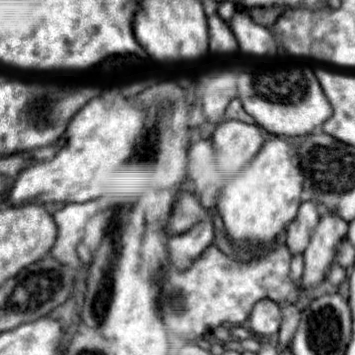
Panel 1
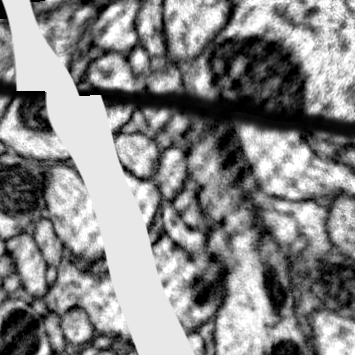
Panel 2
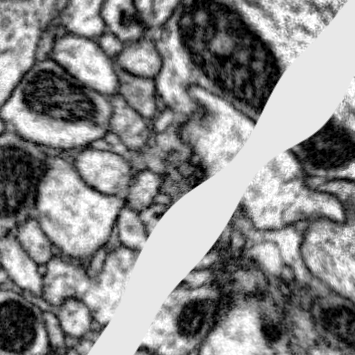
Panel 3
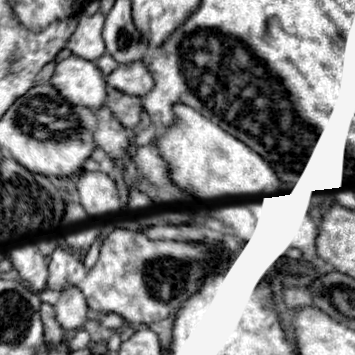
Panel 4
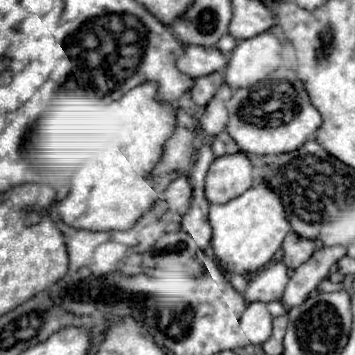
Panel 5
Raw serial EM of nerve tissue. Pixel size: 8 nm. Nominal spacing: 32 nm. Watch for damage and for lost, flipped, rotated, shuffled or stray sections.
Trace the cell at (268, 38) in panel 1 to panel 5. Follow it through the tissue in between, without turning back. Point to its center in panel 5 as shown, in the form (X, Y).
(251, 19)

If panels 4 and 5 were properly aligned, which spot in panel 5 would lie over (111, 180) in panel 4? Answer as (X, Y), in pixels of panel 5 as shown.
(213, 161)

